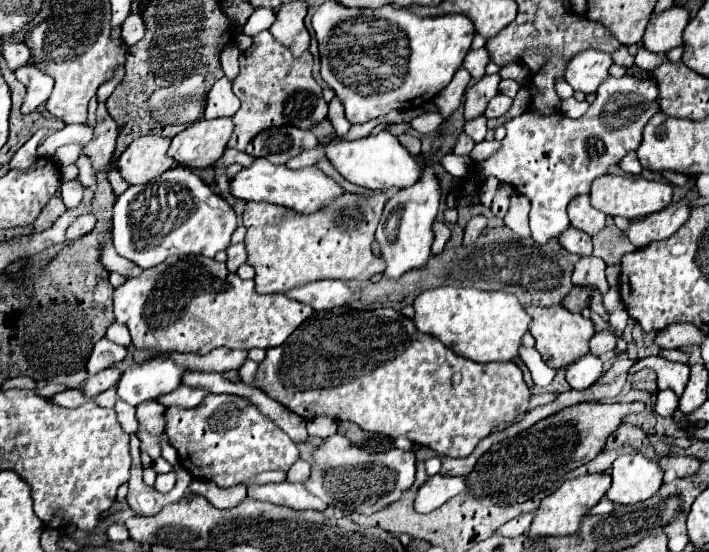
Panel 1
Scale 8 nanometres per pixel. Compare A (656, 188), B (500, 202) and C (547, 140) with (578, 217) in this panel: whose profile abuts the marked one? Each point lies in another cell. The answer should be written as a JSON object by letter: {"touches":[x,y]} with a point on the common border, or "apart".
{"A":{"touches":[596,207]},"B":"apart","C":{"touches":[568,204]}}

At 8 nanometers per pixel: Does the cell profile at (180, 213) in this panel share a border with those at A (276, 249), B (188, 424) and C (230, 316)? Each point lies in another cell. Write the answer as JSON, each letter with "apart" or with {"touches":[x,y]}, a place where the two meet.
{"A":{"touches":[232,234]},"B":"apart","C":{"touches":[179,256]}}

